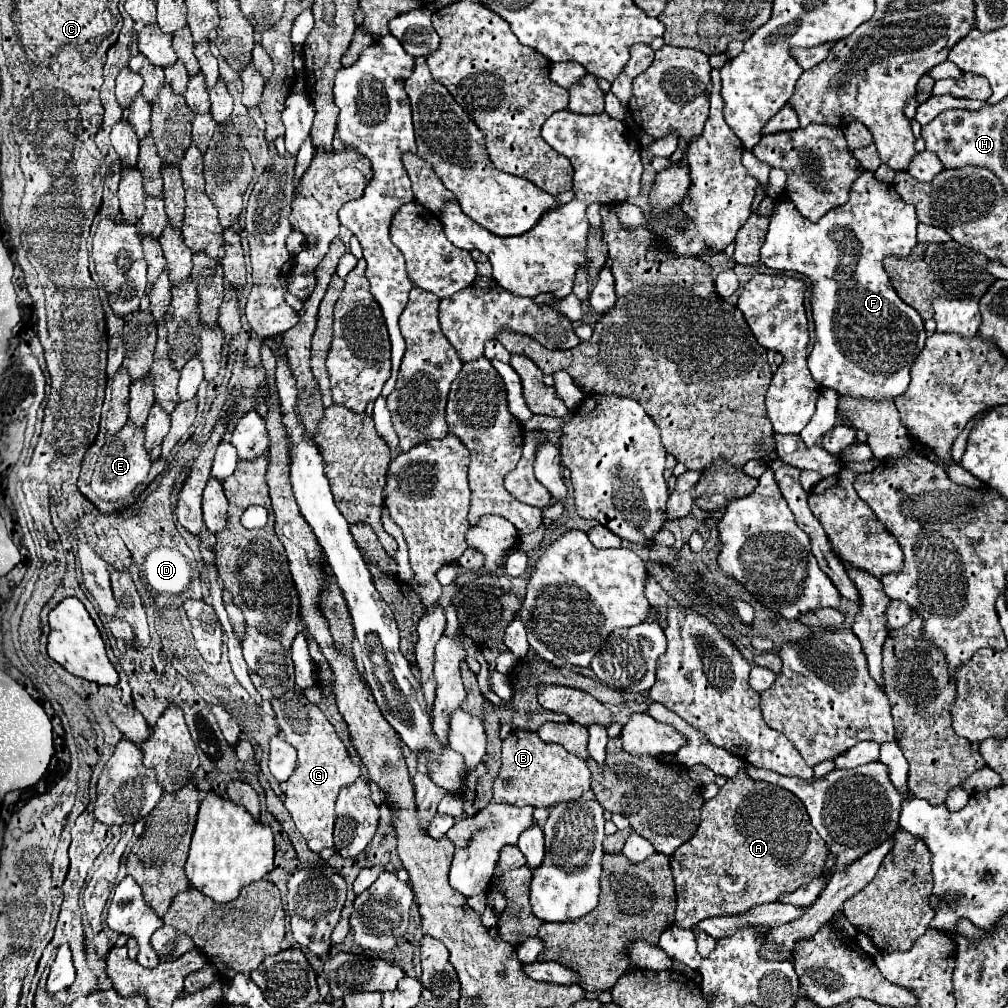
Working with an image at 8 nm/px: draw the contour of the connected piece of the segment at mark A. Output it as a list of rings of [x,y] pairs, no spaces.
[[[742,770],[738,776],[728,780],[712,800],[704,802],[702,820],[694,838],[682,844],[670,856],[678,896],[676,924],[682,928],[692,928],[706,916],[734,916],[744,914],[754,906],[776,902],[820,876],[826,856],[826,842],[810,824],[806,808],[798,796],[778,788],[776,784],[754,782],[750,776],[746,776],[746,770]]]

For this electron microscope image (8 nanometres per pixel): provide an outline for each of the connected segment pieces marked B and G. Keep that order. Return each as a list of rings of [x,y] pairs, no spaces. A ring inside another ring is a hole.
[[[512,730],[502,742],[502,768],[494,780],[494,802],[552,808],[560,802],[578,800],[588,788],[590,768],[586,760],[570,754],[560,744],[546,744],[536,732],[526,730]]]
[[[292,690],[282,698],[274,698],[272,708],[286,742],[290,742],[298,752],[298,770],[286,782],[284,806],[312,852],[332,848],[332,830],[336,820],[334,804],[340,790],[350,786],[352,780],[360,778],[360,768],[348,756],[340,736],[324,716],[324,712],[316,704],[310,704],[302,692]]]

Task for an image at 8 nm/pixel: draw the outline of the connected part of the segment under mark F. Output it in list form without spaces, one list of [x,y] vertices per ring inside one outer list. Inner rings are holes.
[[[864,172],[864,174],[854,182],[854,186],[852,186],[852,190],[850,190],[850,200],[848,200],[844,206],[840,206],[840,208],[832,210],[830,214],[822,216],[822,218],[818,220],[818,224],[816,224],[816,222],[810,222],[810,220],[806,220],[806,218],[802,218],[802,214],[794,208],[794,204],[790,204],[790,200],[778,200],[778,202],[776,202],[776,208],[774,208],[774,212],[772,212],[772,216],[770,216],[770,228],[768,228],[768,234],[766,234],[766,242],[764,242],[762,250],[760,250],[760,260],[762,260],[762,264],[766,264],[768,268],[796,270],[796,272],[800,272],[800,274],[806,274],[806,276],[812,280],[812,284],[814,284],[814,288],[812,288],[812,314],[814,314],[814,326],[816,326],[816,344],[814,344],[814,348],[812,348],[812,352],[810,352],[810,356],[808,356],[808,368],[810,368],[814,380],[816,380],[818,384],[822,384],[824,388],[832,388],[836,394],[852,394],[852,396],[870,398],[870,400],[894,400],[894,398],[902,396],[902,392],[906,392],[908,382],[910,382],[910,368],[912,368],[914,360],[918,358],[918,354],[922,352],[924,342],[926,342],[928,336],[926,336],[924,320],[920,318],[920,314],[918,314],[912,306],[908,306],[906,302],[902,302],[902,298],[896,294],[894,286],[890,284],[890,278],[888,278],[888,274],[886,274],[886,270],[884,270],[884,258],[888,258],[888,256],[898,256],[898,258],[910,256],[910,252],[914,250],[914,246],[916,246],[916,242],[918,242],[918,240],[916,240],[916,226],[918,226],[918,218],[916,218],[916,208],[914,208],[914,204],[904,202],[904,200],[898,196],[898,192],[894,190],[892,184],[878,182],[872,172]]]

